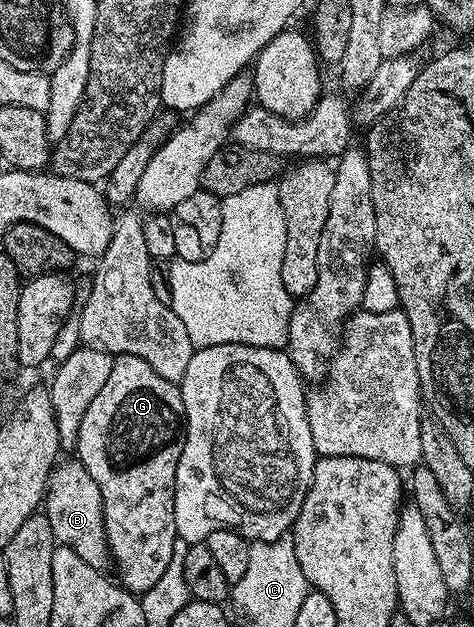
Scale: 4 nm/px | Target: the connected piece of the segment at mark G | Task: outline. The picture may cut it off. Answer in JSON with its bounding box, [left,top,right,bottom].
[75,354,185,596]

